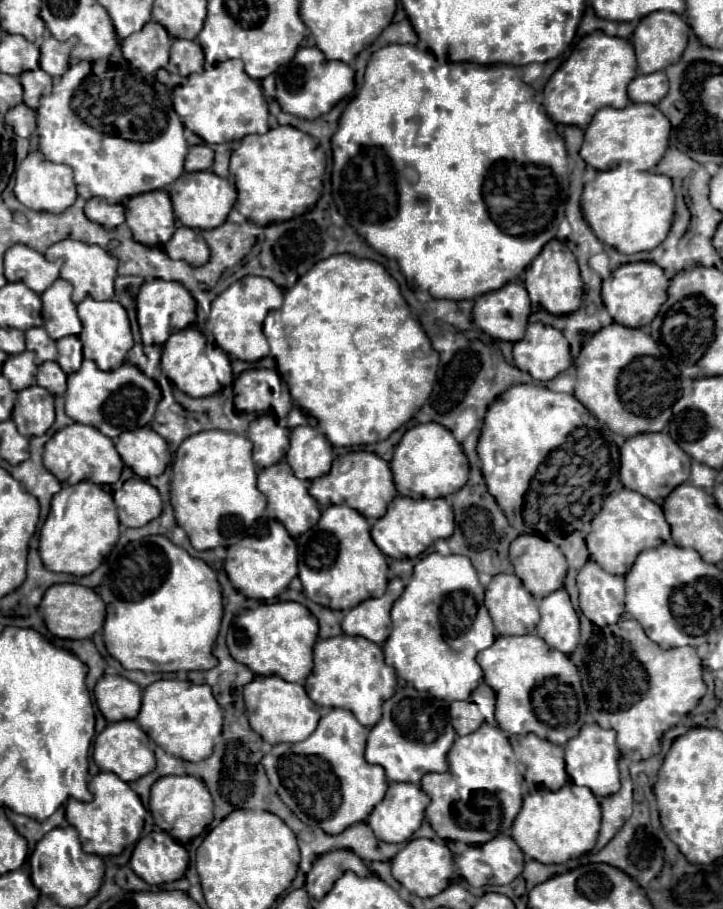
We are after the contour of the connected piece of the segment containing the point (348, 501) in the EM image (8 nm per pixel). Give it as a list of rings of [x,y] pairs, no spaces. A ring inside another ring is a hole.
[[[367,451],[349,453],[347,461],[351,461],[347,471],[341,469],[343,461],[335,461],[333,469],[325,477],[317,477],[317,481],[311,481],[309,493],[317,499],[317,503],[321,507],[349,505],[349,507],[357,509],[361,515],[365,515],[367,519],[379,519],[385,513],[389,501],[397,495],[389,463],[383,461],[379,455],[367,453]]]

